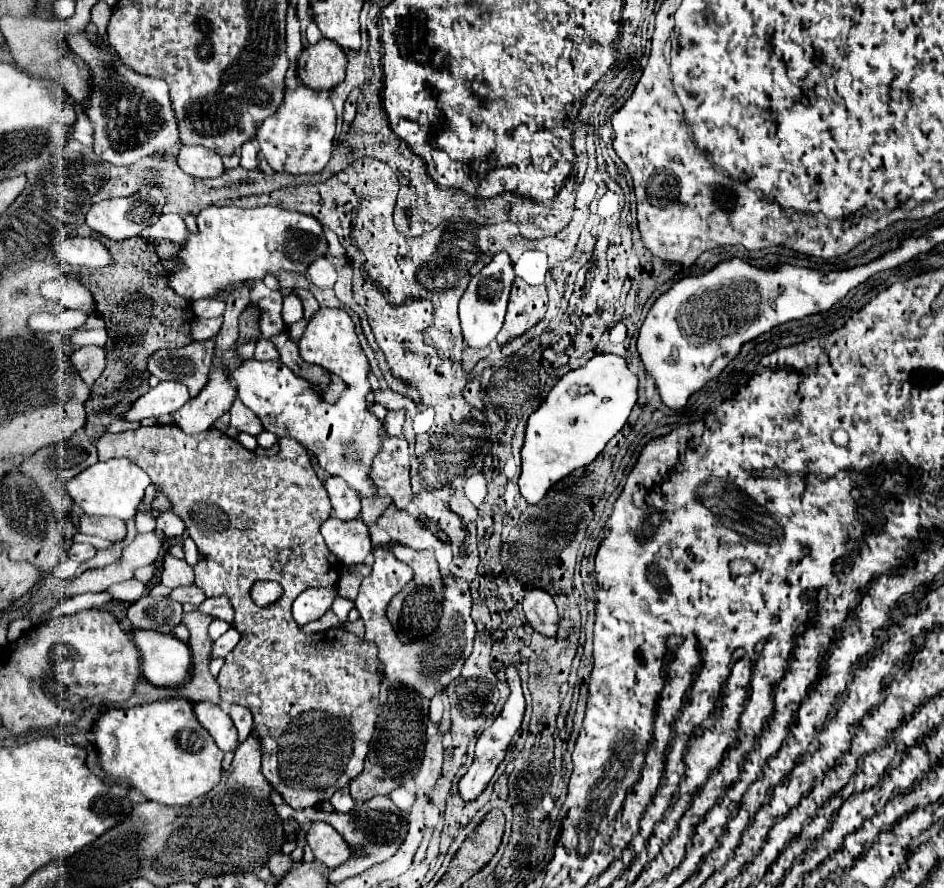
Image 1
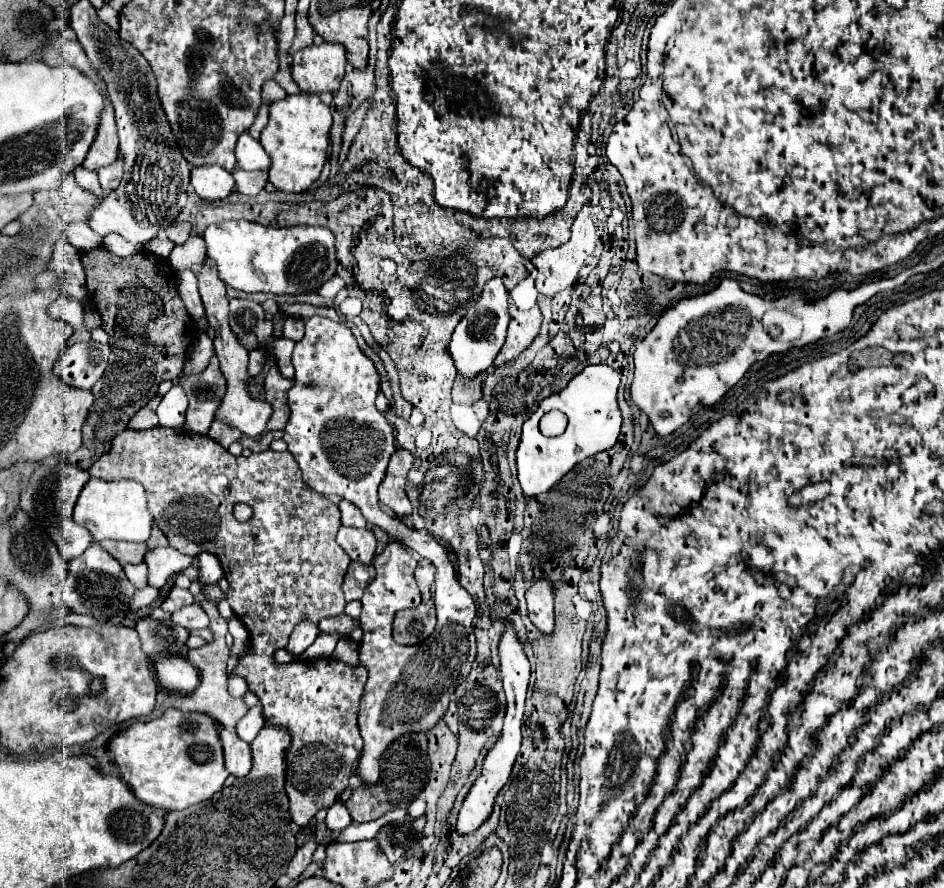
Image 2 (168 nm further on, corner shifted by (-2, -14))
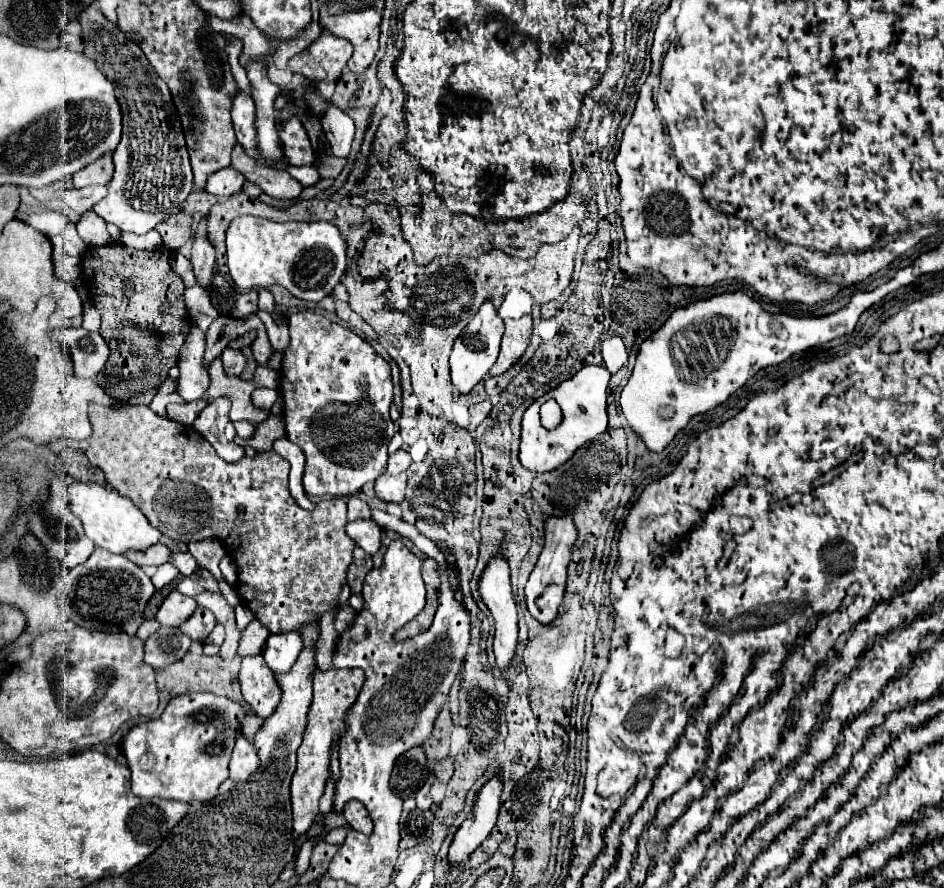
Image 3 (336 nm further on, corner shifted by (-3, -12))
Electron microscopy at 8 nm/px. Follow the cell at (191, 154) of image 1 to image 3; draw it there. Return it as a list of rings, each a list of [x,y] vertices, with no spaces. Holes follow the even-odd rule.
[[[229,166],[225,170],[217,170],[217,174],[209,174],[209,182],[205,190],[213,196],[233,196],[241,192],[243,182],[245,182],[245,176]]]

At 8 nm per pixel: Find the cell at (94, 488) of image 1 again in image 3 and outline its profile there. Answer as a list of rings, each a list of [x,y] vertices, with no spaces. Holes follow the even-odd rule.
[[[73,482],[69,488],[71,512],[83,522],[85,534],[95,542],[95,546],[105,548],[113,554],[123,554],[125,550],[143,550],[157,544],[161,532],[149,524],[145,514],[125,496],[109,490],[105,484],[97,482]]]

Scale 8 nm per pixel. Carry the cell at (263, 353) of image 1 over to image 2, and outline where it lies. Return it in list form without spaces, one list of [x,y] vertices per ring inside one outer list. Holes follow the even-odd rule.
[[[260,350],[248,352],[248,374],[256,376],[264,368],[264,354]]]

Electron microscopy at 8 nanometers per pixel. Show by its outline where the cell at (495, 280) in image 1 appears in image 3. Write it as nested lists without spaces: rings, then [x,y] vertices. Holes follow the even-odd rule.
[[[487,300],[487,302],[481,304],[479,312],[467,324],[467,328],[463,328],[461,334],[455,338],[453,350],[451,350],[451,356],[449,356],[449,364],[451,364],[451,380],[453,380],[453,386],[459,392],[463,392],[463,394],[471,392],[473,386],[479,380],[483,380],[485,374],[491,370],[491,366],[495,364],[497,354],[499,354],[499,342],[501,342],[503,330],[505,330],[503,318],[499,316],[499,312],[493,306],[493,302]]]

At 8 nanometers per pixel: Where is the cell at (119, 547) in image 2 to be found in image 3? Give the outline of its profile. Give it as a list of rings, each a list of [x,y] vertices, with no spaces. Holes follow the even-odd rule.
[[[153,544],[153,546],[149,546],[149,548],[145,548],[145,550],[139,550],[139,552],[131,552],[131,550],[129,550],[129,554],[125,554],[125,556],[127,556],[131,562],[135,562],[137,566],[143,566],[143,564],[161,566],[161,564],[169,562],[171,552],[169,552],[169,548],[163,546],[163,544]]]

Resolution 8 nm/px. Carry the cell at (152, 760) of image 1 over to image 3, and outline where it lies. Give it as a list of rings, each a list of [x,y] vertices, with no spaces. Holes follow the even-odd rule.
[[[191,692],[171,698],[165,712],[149,722],[141,722],[129,730],[123,738],[121,750],[127,758],[131,770],[131,790],[141,798],[169,798],[179,802],[207,802],[217,794],[223,780],[229,778],[229,758],[239,734],[239,720],[245,710],[223,696],[213,696],[207,692]]]

